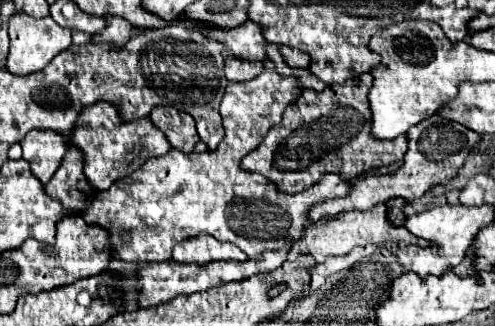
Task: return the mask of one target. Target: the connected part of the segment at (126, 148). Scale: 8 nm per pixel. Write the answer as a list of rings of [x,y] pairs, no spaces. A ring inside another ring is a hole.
[[[97,100],[91,106],[83,106],[73,128],[73,136],[69,138],[77,150],[83,152],[83,174],[93,190],[107,190],[113,182],[133,174],[141,168],[149,158],[159,158],[171,150],[169,140],[161,130],[151,122],[149,116],[137,120],[123,120],[115,104]]]

